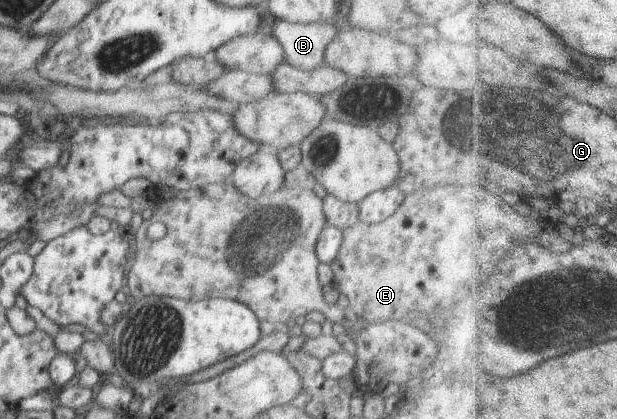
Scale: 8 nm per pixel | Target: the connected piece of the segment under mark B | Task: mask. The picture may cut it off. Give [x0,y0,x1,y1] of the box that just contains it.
[271,20,336,71]

